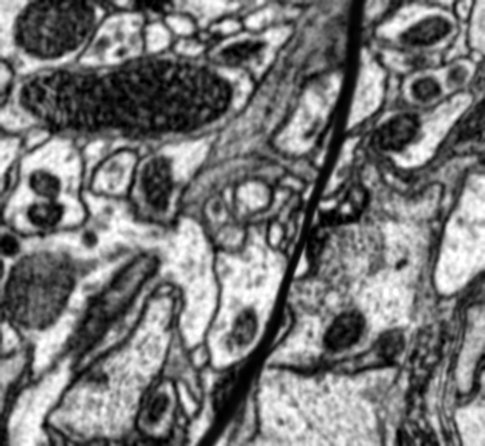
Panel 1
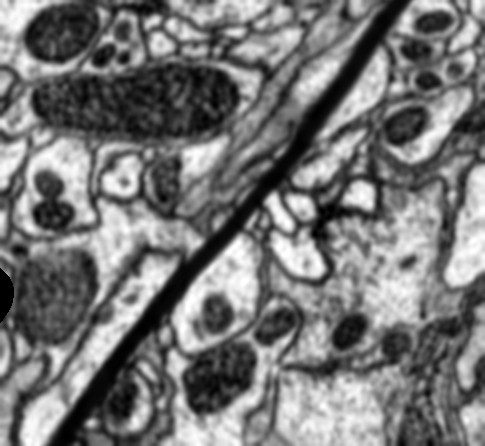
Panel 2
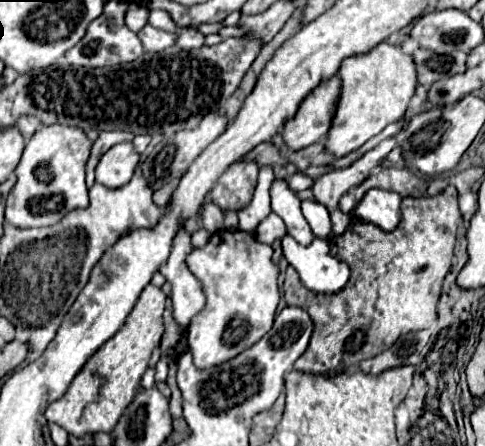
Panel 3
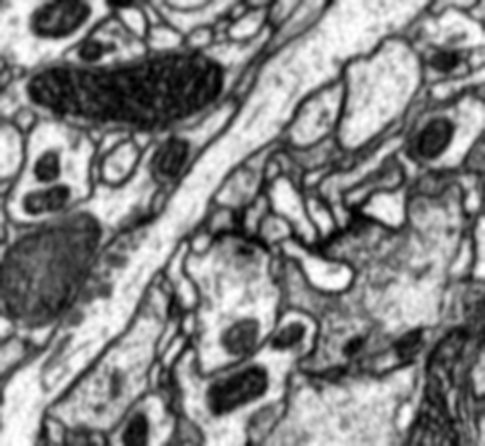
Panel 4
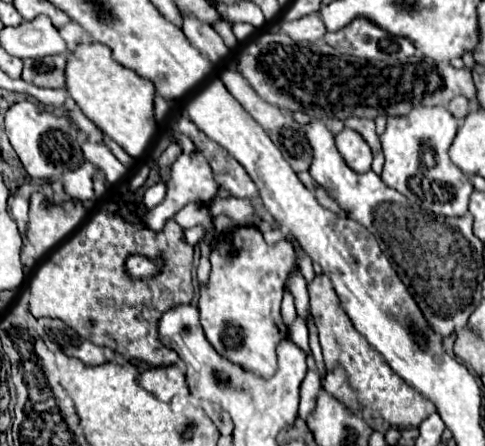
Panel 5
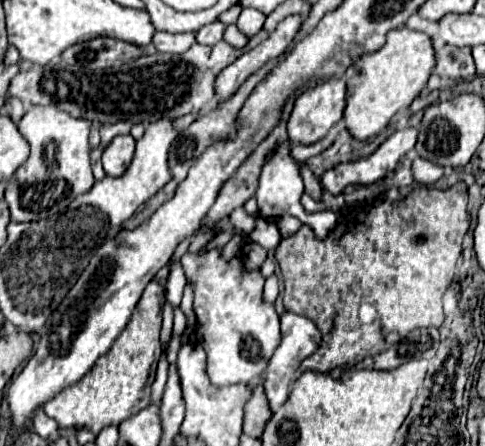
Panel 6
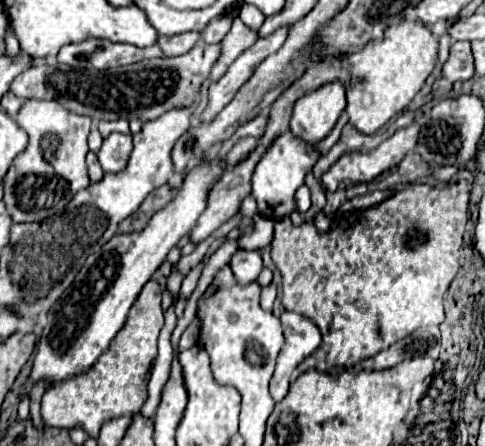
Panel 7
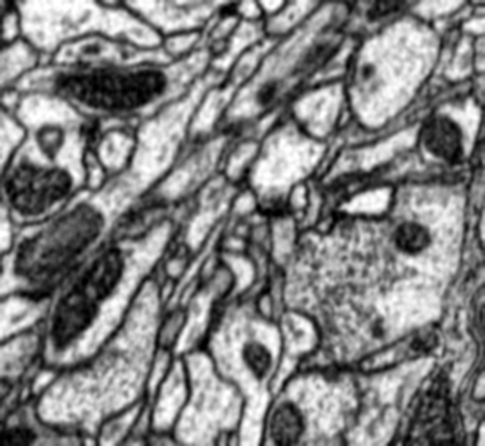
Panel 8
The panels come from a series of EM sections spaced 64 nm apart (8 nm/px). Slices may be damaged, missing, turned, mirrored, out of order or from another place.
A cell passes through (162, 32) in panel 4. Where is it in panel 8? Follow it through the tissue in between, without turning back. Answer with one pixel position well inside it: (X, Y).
(179, 44)

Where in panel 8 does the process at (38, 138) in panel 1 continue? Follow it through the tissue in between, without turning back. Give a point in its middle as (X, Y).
(10, 100)

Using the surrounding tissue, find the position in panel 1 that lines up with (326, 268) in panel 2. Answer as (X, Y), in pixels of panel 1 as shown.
(326, 272)

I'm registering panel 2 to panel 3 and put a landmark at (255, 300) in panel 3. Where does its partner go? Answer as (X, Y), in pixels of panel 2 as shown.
(241, 289)

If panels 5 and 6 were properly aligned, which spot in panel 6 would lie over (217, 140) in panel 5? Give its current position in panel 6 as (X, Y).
(252, 154)

